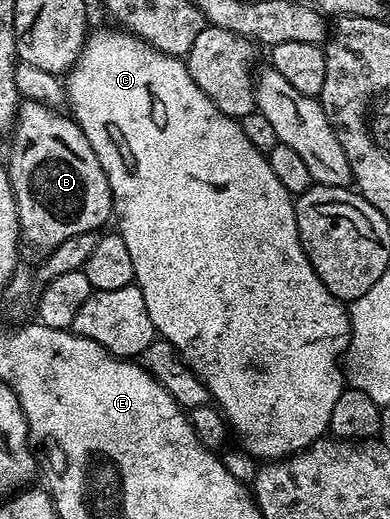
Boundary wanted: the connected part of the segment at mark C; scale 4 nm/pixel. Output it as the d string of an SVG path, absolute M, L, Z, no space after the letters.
M93 30L85 39L84 48L66 73L66 103L68 107L72 106L71 118L75 119L82 133L86 133L86 141L90 141L90 149L94 149L98 165L102 165L108 178L114 223L120 226L117 227L118 234L122 241L126 241L126 249L130 249L130 257L134 260L134 283L142 293L142 301L146 301L146 313L150 313L157 336L173 343L180 358L204 382L211 402L220 408L224 420L235 438L237 435L244 442L245 449L257 455L260 461L287 459L309 447L329 430L334 401L338 401L340 392L346 387L342 378L342 356L348 348L351 329L349 312L345 304L333 297L326 285L322 285L318 273L314 273L298 233L294 197L282 189L282 181L278 181L274 169L270 169L267 154L254 149L246 133L242 133L239 122L222 113L222 109L218 109L218 105L214 105L214 101L210 101L198 85L194 85L194 77L190 77L183 58L162 53L129 31L112 30L116 31Z

